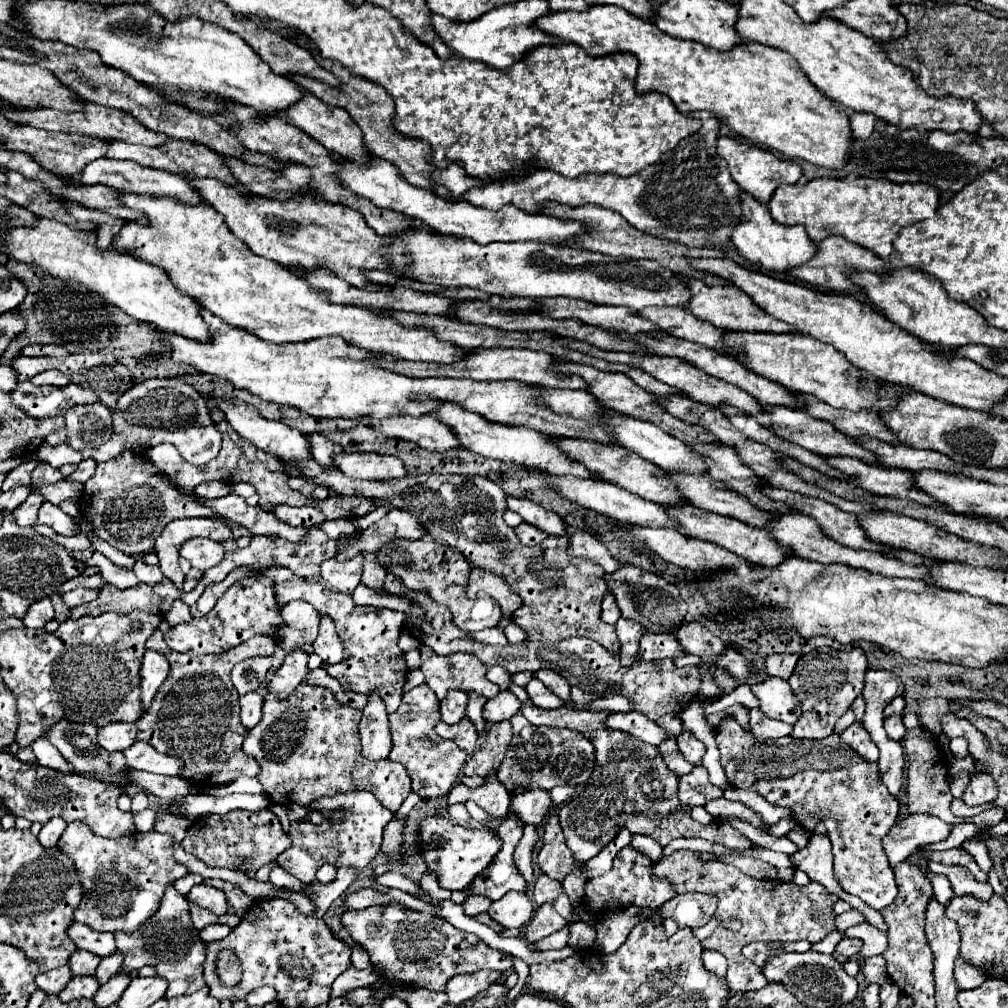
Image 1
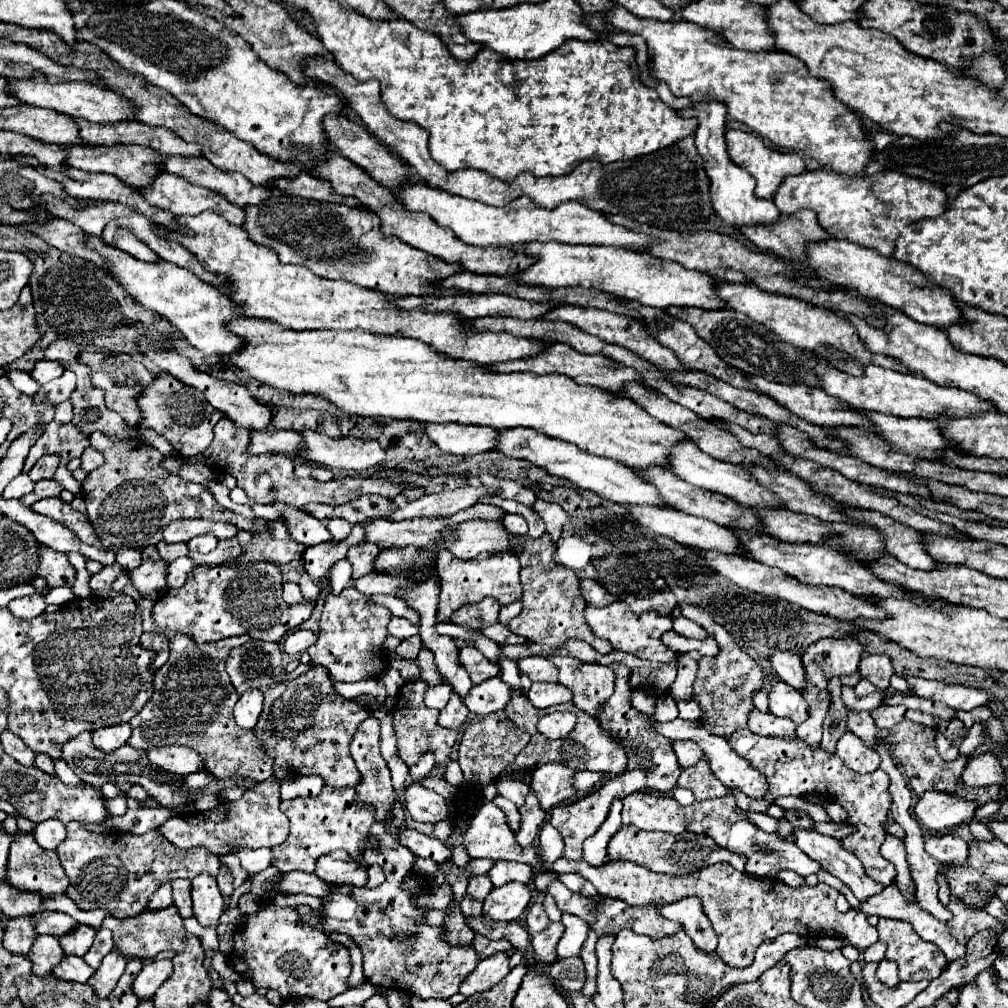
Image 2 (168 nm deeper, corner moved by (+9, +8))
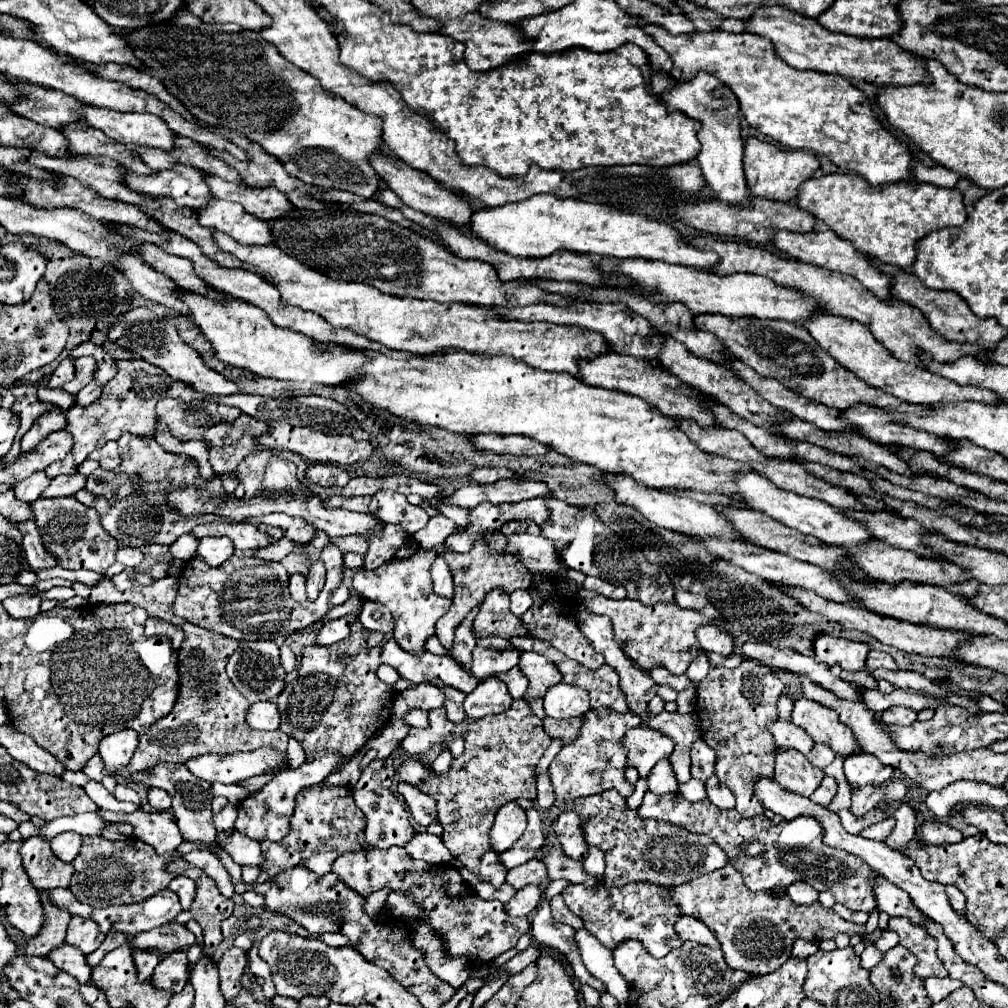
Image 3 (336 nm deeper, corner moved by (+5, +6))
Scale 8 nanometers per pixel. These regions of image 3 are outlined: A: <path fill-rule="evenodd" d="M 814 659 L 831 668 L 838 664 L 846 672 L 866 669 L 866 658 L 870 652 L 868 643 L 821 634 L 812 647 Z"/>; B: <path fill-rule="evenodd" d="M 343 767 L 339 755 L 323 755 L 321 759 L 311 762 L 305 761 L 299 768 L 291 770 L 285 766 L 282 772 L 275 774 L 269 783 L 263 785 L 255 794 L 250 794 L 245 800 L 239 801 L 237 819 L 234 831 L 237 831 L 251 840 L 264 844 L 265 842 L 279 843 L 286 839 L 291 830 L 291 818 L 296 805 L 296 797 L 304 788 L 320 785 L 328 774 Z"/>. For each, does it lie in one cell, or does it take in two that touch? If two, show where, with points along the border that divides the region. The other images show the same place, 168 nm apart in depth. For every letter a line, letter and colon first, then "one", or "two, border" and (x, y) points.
A: one
B: one

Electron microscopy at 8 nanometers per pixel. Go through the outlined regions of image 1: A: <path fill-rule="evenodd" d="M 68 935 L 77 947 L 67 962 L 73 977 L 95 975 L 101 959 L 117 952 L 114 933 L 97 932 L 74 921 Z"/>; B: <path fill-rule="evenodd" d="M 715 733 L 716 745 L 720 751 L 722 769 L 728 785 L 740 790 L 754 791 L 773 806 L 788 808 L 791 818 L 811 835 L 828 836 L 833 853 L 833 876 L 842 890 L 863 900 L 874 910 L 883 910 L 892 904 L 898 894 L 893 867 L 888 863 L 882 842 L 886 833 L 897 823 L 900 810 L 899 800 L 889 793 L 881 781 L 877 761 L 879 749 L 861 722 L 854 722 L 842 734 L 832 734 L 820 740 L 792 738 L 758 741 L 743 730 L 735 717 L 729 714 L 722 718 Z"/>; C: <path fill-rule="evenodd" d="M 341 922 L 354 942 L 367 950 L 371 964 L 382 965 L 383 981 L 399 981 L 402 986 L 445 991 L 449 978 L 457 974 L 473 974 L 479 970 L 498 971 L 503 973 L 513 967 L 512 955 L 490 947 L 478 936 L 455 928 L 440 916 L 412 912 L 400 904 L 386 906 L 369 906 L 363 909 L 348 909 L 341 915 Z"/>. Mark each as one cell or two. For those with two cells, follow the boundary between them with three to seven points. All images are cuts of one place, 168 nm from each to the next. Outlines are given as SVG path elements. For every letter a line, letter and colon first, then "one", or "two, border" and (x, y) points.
A: two, border (77, 949), (86, 949), (89, 952), (95, 953), (100, 959)
B: two, border (839, 735), (862, 758), (876, 762)
C: one

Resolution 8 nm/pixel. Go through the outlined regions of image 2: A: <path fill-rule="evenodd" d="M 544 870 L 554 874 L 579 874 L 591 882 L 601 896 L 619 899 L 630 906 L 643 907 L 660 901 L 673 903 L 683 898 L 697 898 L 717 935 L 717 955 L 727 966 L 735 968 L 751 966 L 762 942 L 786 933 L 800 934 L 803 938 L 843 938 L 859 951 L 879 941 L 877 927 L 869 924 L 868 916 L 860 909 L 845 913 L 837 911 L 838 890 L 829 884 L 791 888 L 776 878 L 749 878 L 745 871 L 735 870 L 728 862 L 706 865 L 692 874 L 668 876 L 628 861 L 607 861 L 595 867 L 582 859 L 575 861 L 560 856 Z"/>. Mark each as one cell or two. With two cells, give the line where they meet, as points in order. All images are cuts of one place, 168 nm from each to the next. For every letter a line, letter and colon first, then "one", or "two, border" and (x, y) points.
A: one

